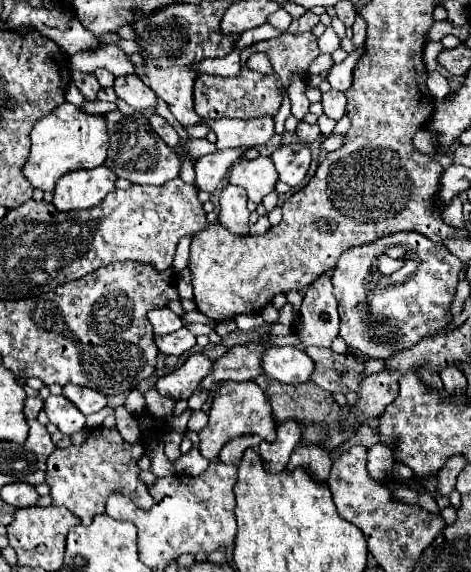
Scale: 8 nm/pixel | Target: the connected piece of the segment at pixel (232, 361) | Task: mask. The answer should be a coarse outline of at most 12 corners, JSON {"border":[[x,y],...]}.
{"border":[[261,341],[231,347],[201,387],[251,381],[261,373]]}

